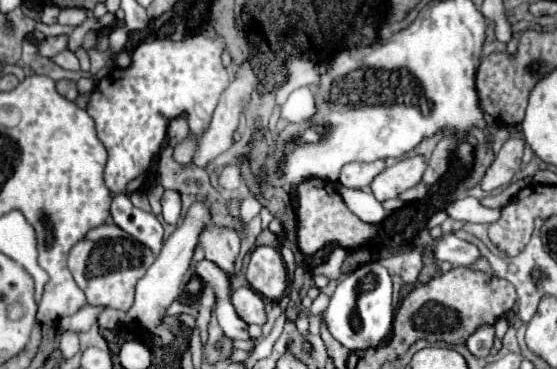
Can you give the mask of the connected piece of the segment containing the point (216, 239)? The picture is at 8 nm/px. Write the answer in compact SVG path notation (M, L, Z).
M210 226L200 236L200 246L210 262L220 266L228 276L234 276L234 262L240 252L240 238L232 228Z

